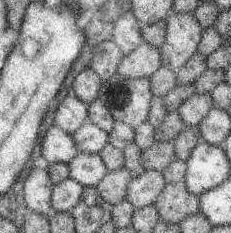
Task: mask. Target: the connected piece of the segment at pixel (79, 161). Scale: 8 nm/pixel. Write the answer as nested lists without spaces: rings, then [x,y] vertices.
[[[78,152],[66,164],[68,166],[68,178],[84,186],[95,186],[107,172],[102,159],[98,154]]]

